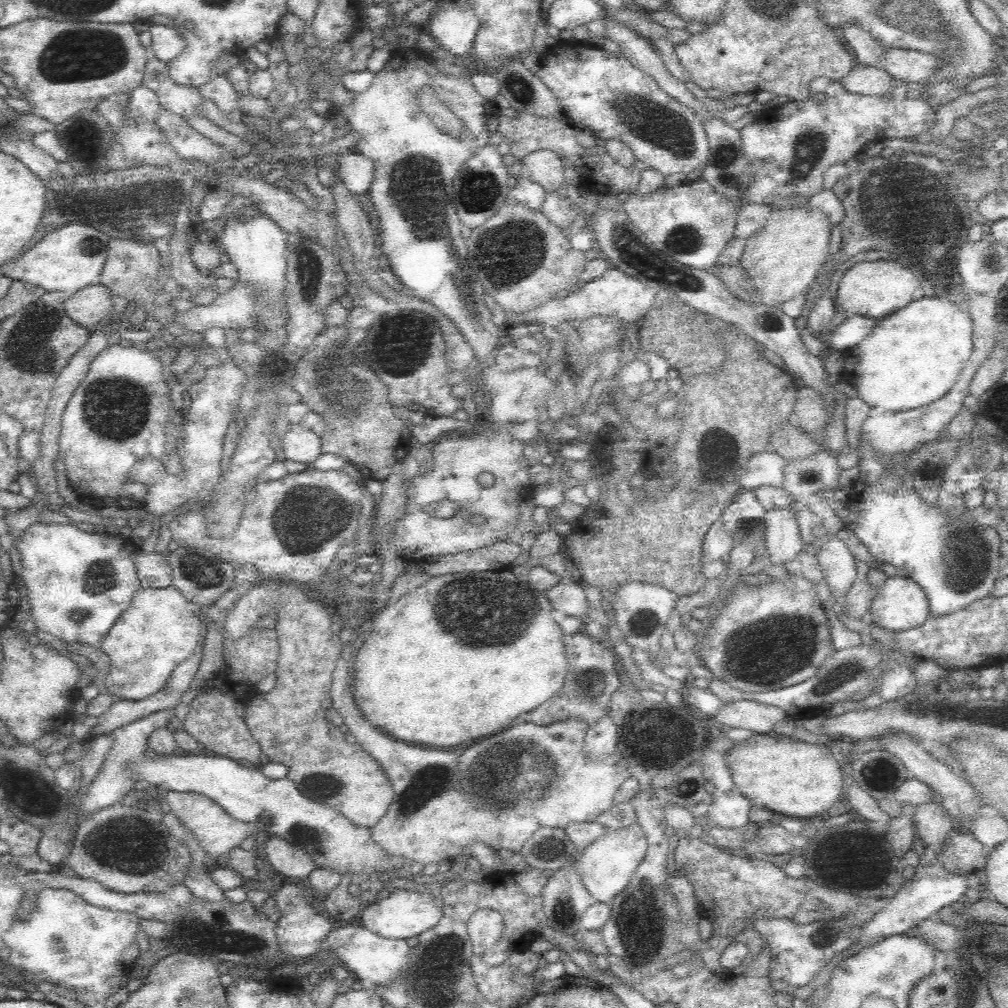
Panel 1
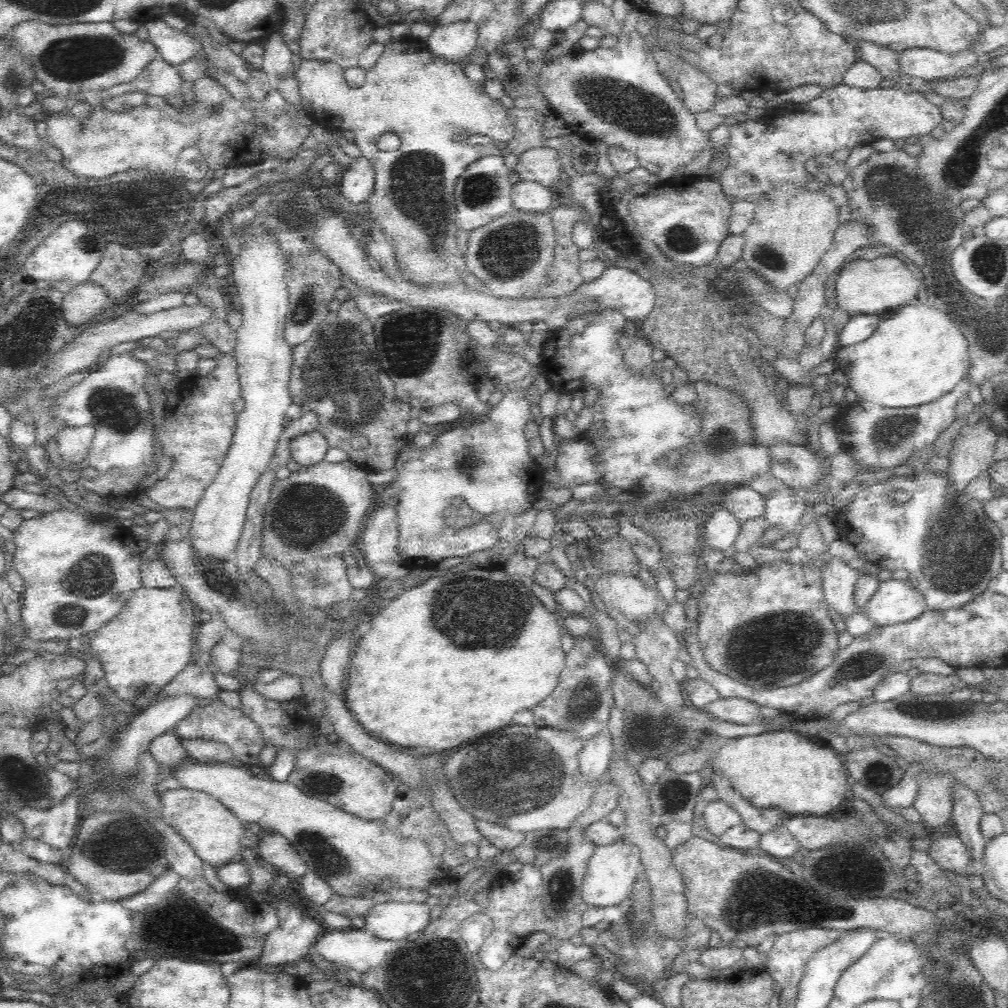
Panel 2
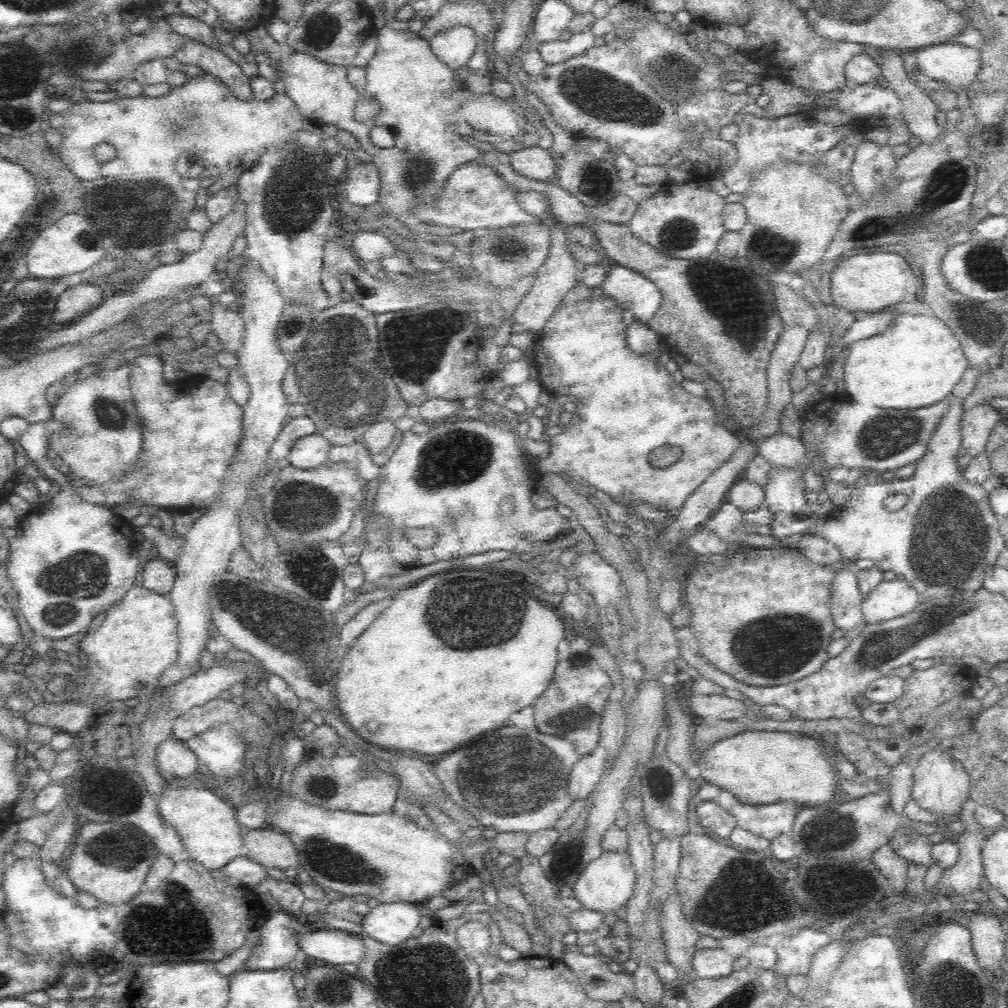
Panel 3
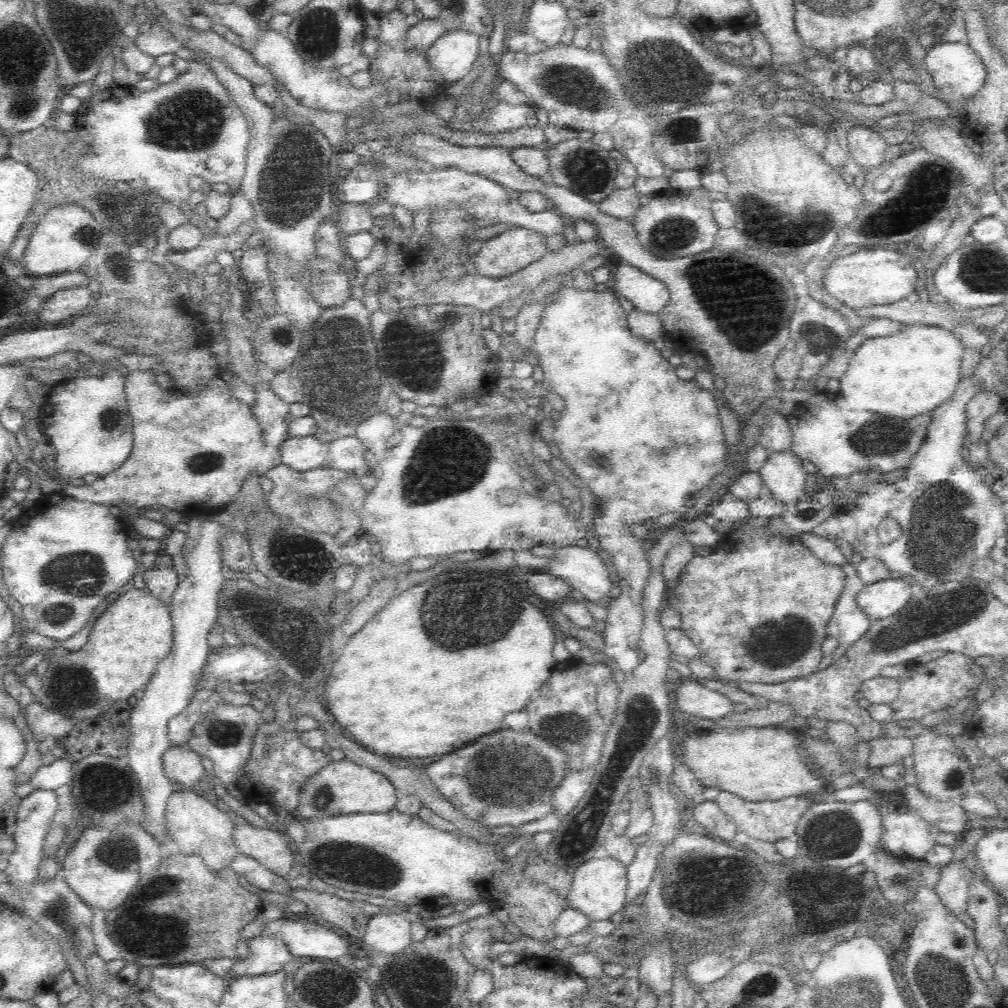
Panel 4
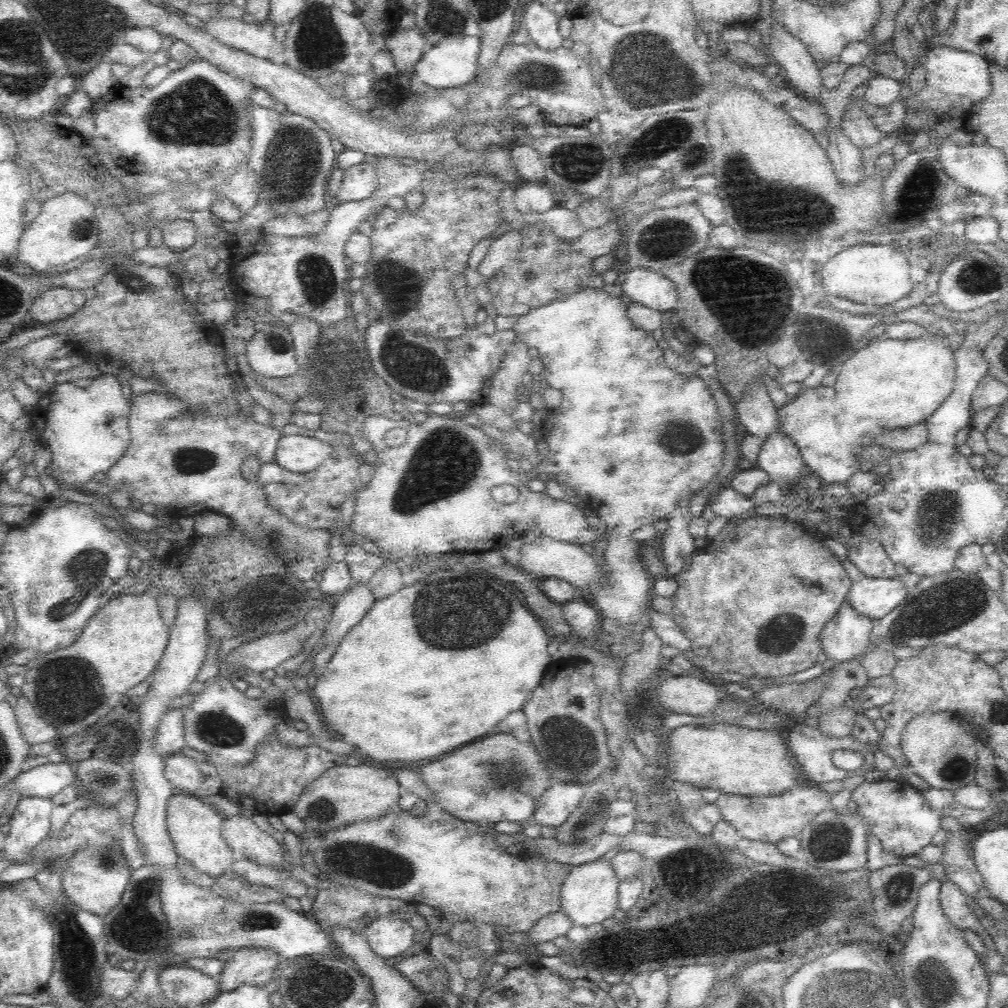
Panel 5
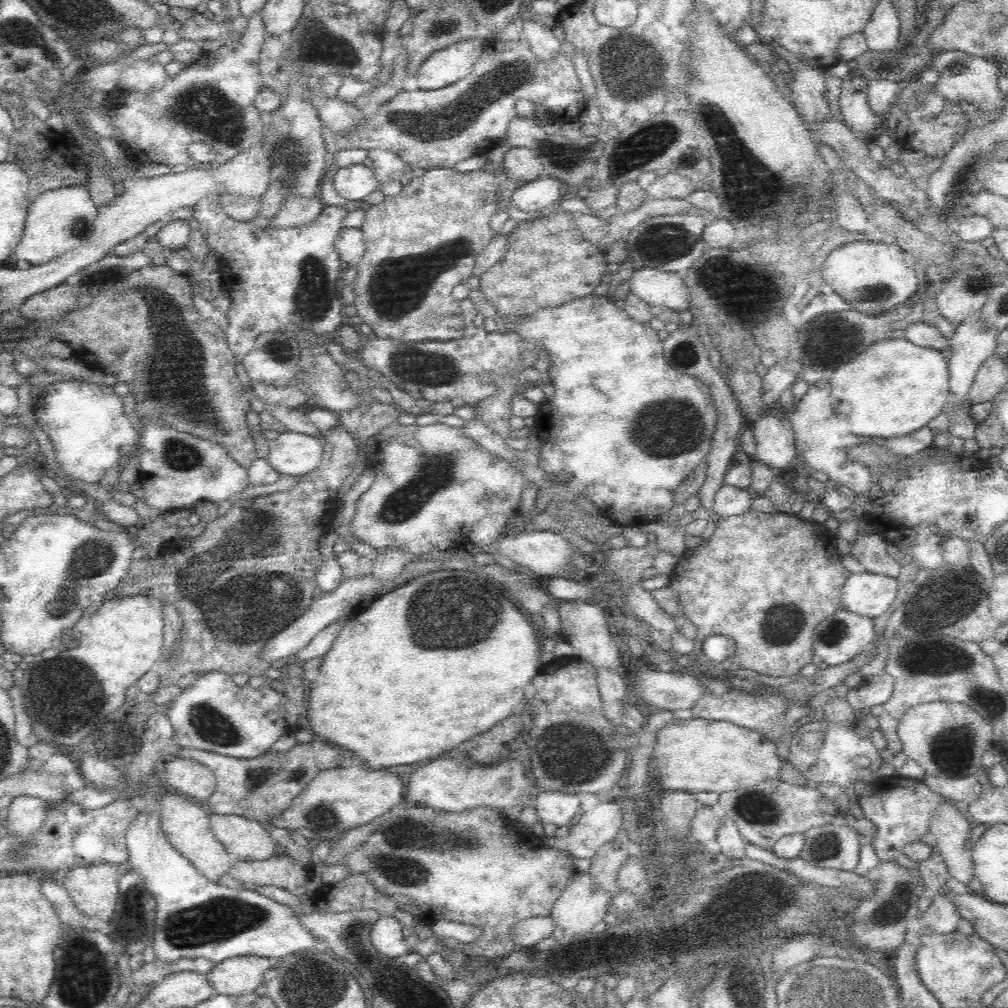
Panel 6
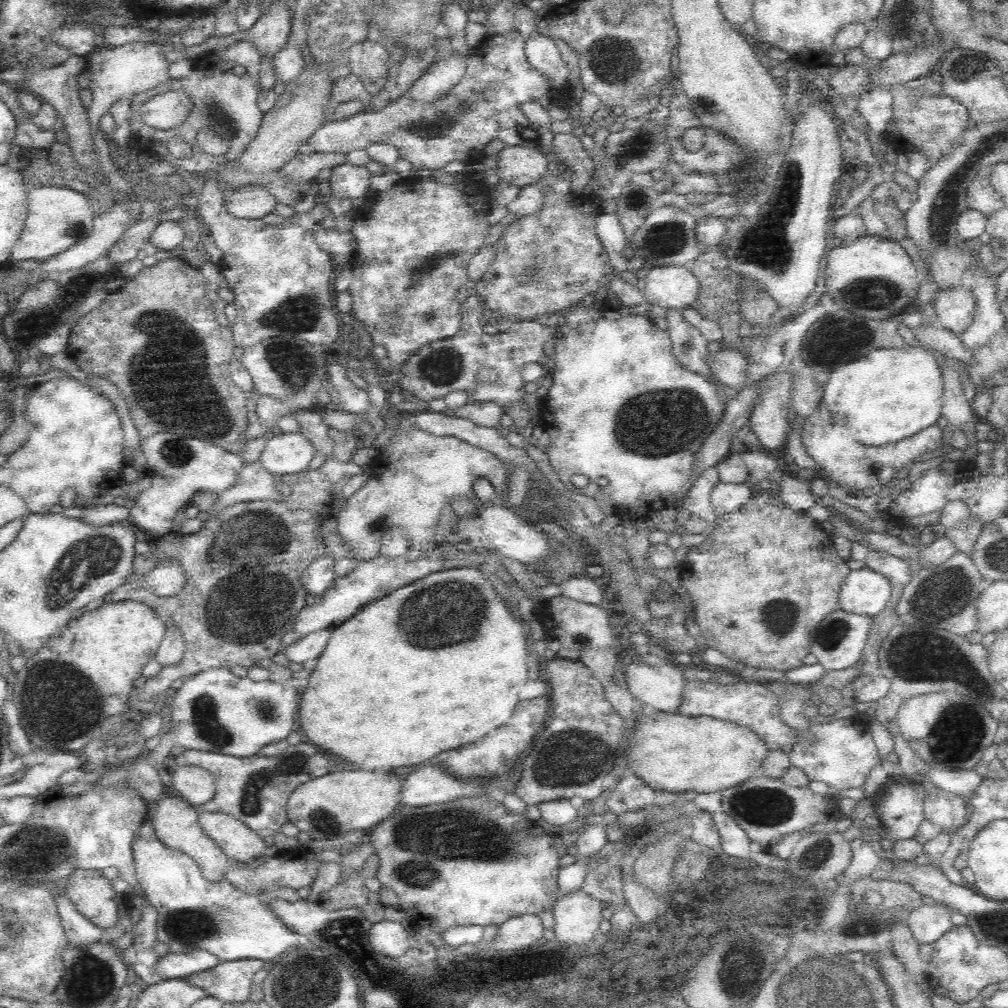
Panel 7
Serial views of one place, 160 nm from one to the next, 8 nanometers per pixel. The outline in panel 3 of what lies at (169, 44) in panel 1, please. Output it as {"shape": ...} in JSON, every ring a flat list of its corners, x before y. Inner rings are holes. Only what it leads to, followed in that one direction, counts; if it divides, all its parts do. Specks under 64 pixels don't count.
{"shape":[[188,41,186,46,178,48,173,56,183,65,198,66,218,77,236,98,244,101,253,99,251,89,253,77,246,76,239,63,232,62,217,48,208,47,205,43]]}

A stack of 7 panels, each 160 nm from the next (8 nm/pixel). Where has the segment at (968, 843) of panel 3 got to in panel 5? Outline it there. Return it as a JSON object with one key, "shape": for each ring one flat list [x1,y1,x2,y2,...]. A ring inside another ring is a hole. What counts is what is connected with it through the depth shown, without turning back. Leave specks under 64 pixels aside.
{"shape":[[950,879,941,882,938,900,942,907,942,913,946,915,946,919,952,923,952,926,960,927,963,931,971,928,978,934,986,934,986,929,981,925,980,919,968,907,960,887,952,883]]}

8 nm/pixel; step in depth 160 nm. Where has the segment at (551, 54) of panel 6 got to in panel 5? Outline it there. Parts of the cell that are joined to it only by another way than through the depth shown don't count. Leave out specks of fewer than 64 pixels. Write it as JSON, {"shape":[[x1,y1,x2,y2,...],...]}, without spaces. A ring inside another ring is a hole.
{"shape":[[529,2,524,8,522,25,539,48,557,50,567,44,558,30,559,17,544,3]]}

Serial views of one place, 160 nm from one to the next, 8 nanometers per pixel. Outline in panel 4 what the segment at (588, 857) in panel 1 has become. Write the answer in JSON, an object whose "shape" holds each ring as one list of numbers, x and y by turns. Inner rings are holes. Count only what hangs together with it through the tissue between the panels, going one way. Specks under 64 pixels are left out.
{"shape":[[600,854,584,862,576,871,566,895,569,906,595,920,609,920,612,914,624,911,626,908,626,886,628,886,627,867,614,858]]}

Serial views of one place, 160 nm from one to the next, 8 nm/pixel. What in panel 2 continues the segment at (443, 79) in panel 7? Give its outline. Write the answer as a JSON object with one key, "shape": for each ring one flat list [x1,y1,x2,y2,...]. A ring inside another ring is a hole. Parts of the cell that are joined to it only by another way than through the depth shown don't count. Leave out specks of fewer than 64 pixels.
{"shape":[[458,21,434,24,426,44,432,55,464,62,464,58,470,56,477,46,478,38,478,25,475,22]]}

